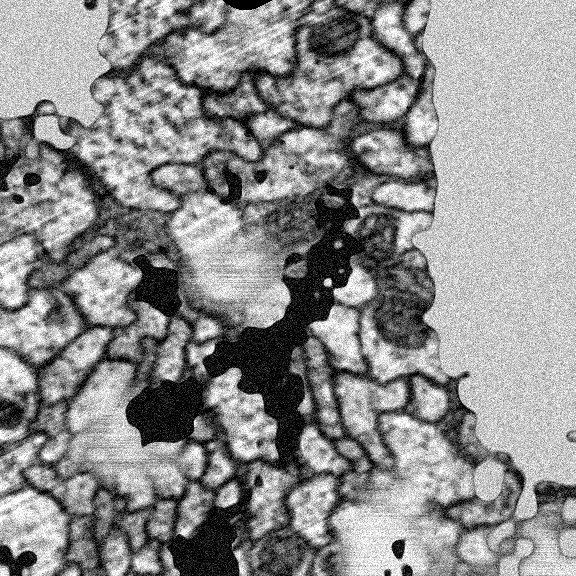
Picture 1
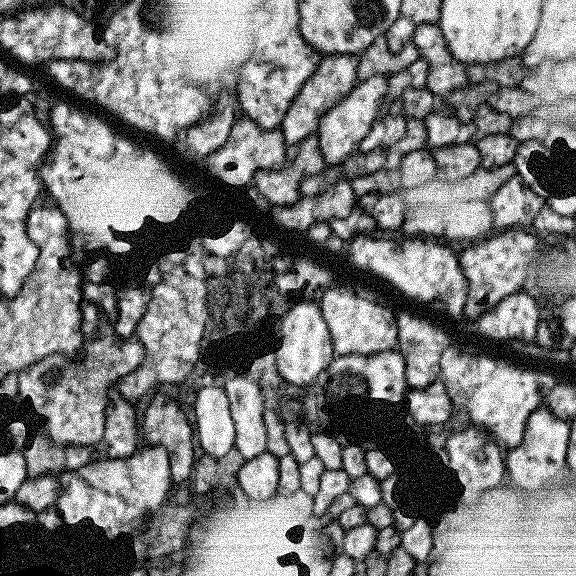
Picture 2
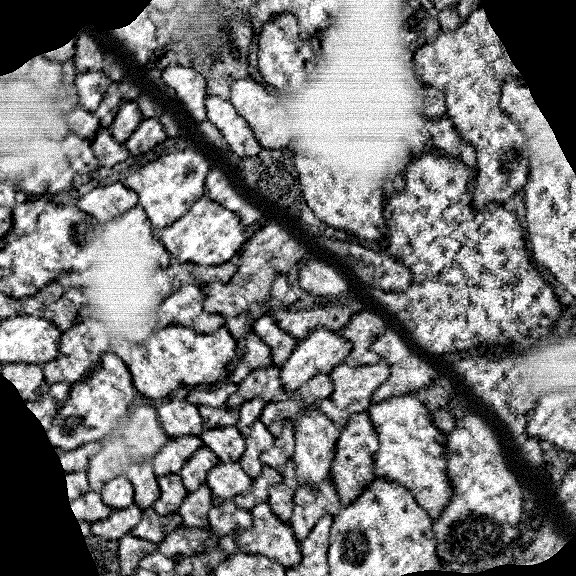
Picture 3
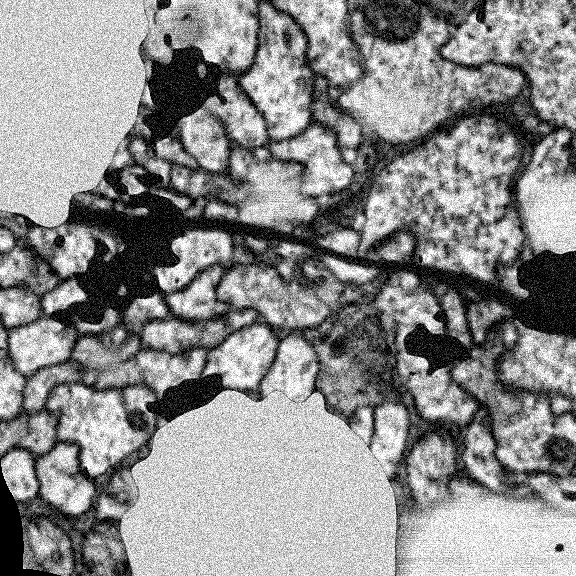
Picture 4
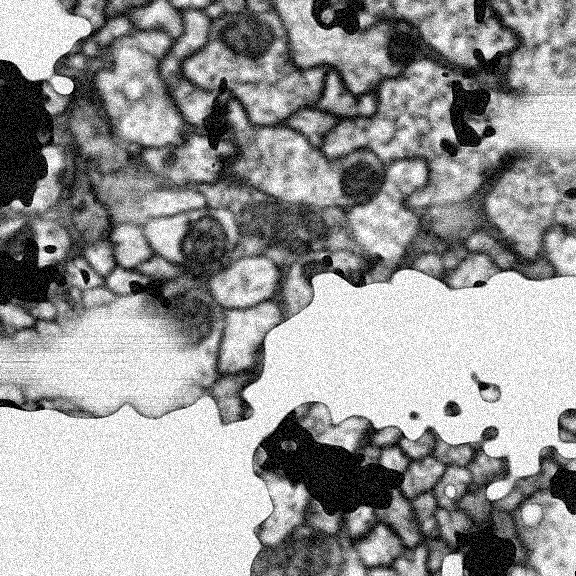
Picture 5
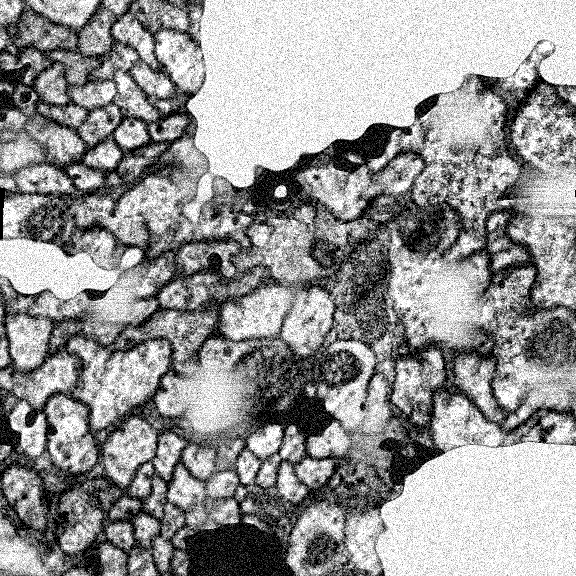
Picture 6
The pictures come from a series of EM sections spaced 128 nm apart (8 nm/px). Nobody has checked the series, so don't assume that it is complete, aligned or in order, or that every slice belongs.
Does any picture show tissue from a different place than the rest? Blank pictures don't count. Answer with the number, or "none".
none

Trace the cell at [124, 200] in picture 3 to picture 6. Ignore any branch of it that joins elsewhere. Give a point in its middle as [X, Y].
[176, 393]

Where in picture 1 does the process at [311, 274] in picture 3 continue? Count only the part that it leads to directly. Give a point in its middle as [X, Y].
[201, 226]

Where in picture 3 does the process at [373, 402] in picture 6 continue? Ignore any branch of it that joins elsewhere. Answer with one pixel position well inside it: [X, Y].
[274, 129]

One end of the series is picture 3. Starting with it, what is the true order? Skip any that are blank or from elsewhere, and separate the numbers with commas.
3, 4, 2, 1, 5, 6

